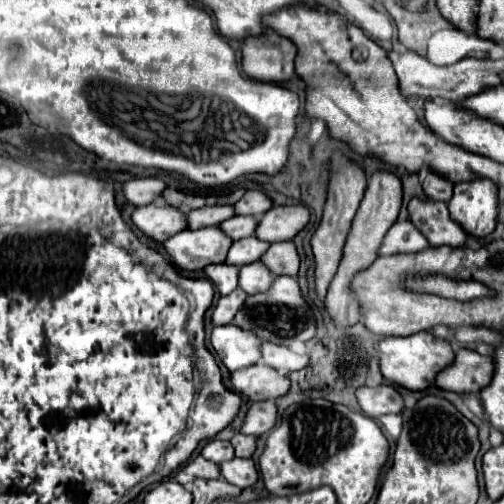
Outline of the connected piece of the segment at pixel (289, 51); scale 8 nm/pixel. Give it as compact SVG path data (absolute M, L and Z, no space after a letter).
M276 32L242 42L242 68L254 80L288 82L296 76L296 44Z

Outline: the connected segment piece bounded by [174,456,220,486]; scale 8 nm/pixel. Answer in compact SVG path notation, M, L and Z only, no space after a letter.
M202 456L192 458L188 464L184 464L182 468L178 468L174 472L174 480L180 482L180 484L184 484L184 486L190 484L194 478L206 478L206 480L210 480L210 478L218 478L218 476L220 476L218 464L214 464L214 462L210 462L210 460L202 458Z

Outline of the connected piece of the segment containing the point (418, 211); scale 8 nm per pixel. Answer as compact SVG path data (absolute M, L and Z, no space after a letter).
M412 196L408 204L410 222L426 236L430 246L464 246L466 232L460 228L458 222L450 218L448 206L438 200L426 200Z

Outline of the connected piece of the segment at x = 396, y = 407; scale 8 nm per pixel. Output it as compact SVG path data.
M390 384L360 386L356 388L356 400L362 412L370 418L378 418L382 414L398 414L404 408L402 396Z

